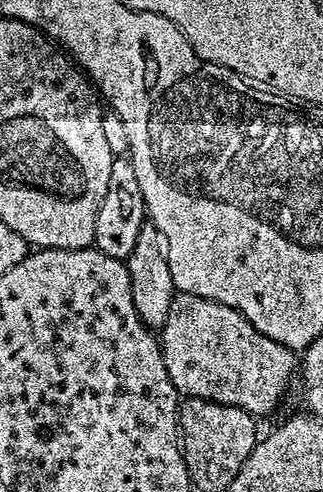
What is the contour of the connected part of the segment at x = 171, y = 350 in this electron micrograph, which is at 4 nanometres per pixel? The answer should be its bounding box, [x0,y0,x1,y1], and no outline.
[160,292,296,418]

